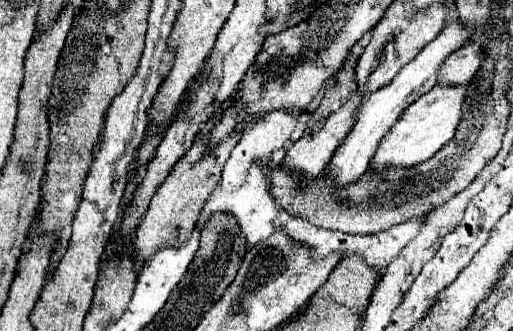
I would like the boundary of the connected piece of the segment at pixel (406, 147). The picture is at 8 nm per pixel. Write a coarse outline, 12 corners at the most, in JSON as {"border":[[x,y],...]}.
{"border":[[435,85],[383,137],[371,169],[413,167],[449,143],[469,85]]}

